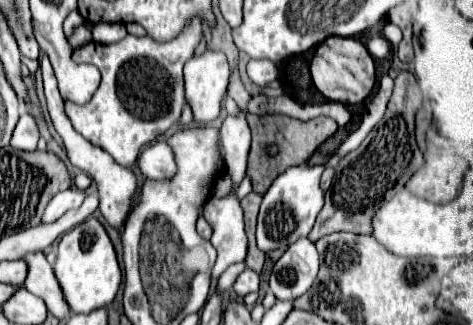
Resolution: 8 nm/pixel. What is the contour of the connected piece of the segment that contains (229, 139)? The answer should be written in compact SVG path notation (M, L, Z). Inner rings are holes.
M237 112L237 116L227 114L221 124L221 144L225 152L225 170L231 174L233 182L239 184L245 178L247 154L251 144L251 132L245 120L245 112Z

